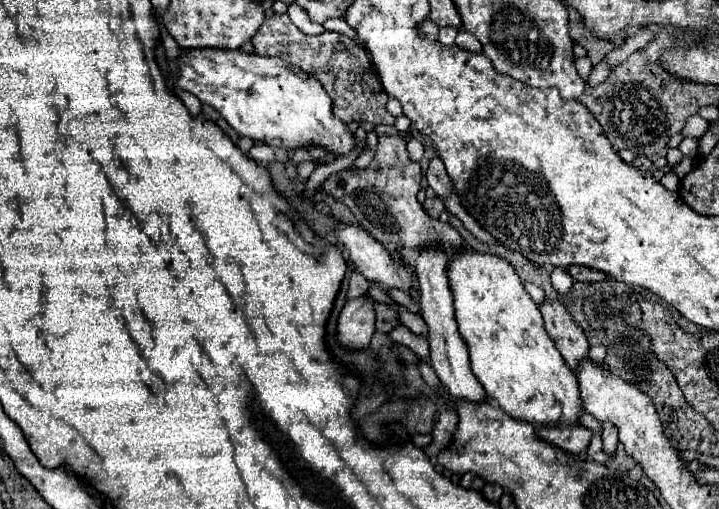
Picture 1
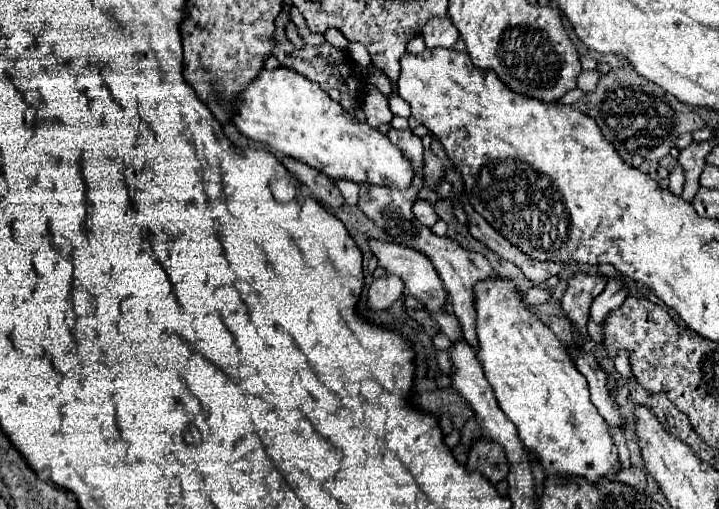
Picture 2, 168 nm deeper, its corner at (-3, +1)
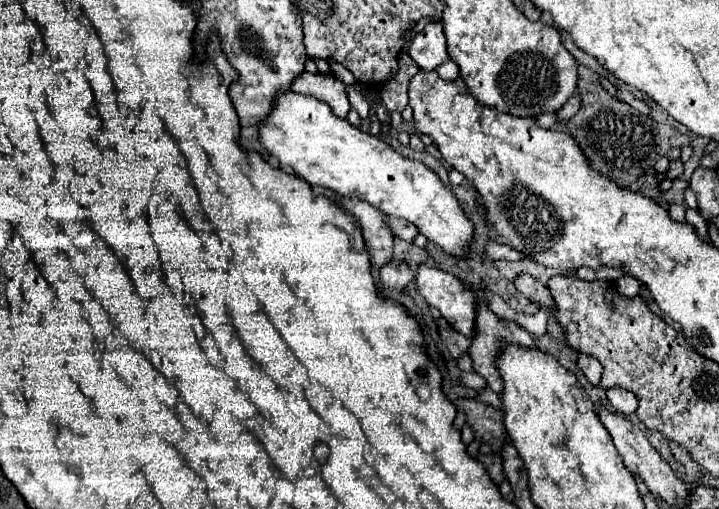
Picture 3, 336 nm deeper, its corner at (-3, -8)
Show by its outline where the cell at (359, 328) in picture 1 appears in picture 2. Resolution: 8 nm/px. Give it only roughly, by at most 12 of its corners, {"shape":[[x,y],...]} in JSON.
{"shape":[[383,275],[369,289],[373,311],[389,309],[405,283],[397,275]]}

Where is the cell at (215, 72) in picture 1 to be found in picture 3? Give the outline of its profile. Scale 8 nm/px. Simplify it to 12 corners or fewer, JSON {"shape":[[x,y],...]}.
{"shape":[[281,90],[259,144],[465,254],[473,224],[423,162]]}

